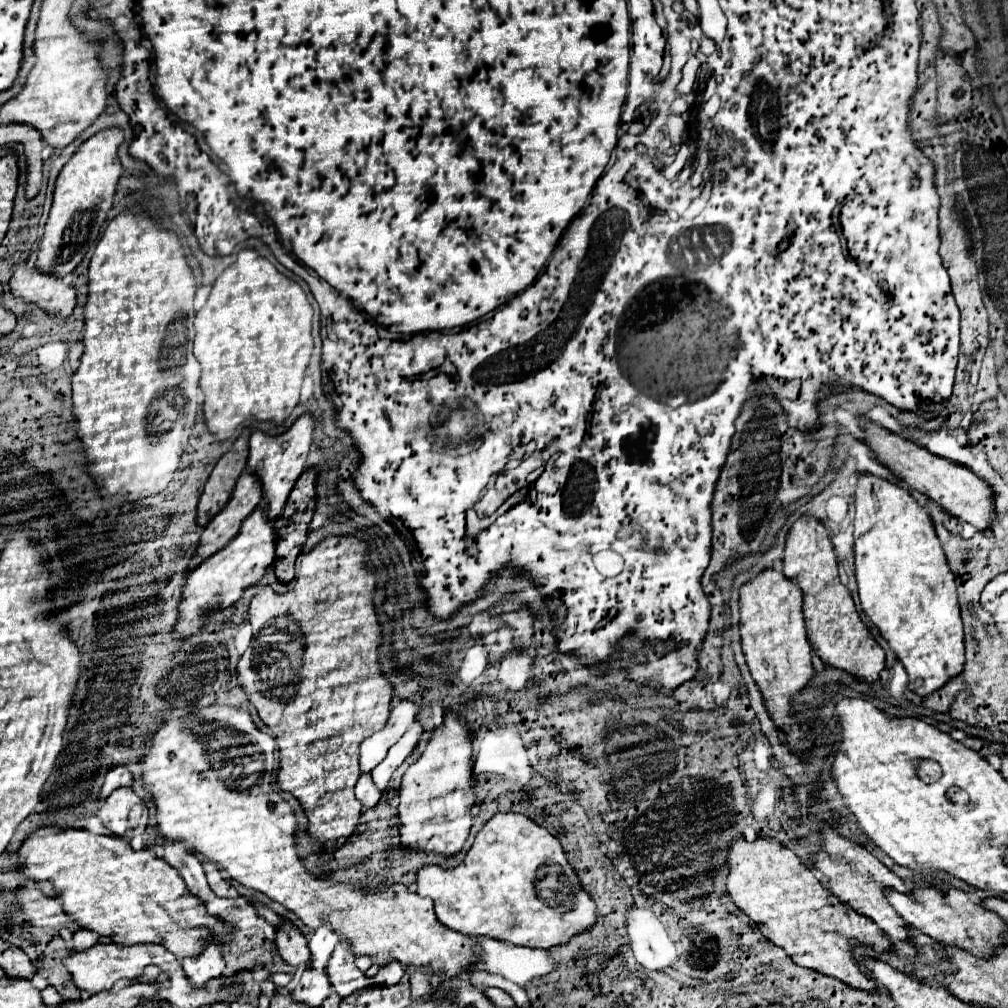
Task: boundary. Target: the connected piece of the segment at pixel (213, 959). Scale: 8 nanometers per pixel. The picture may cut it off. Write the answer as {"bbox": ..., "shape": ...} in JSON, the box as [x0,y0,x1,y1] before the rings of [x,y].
{"bbox":[183,942,225,986],"shape":[[[207,942],[199,956],[183,960],[183,970],[193,986],[203,986],[209,978],[221,976],[223,968],[225,962],[221,958],[221,950],[213,942]]]}

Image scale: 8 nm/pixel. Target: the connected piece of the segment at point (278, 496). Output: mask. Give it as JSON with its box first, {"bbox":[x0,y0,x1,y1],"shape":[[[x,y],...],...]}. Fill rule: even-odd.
{"bbox":[247,412,315,518],"shape":[[[303,412],[285,432],[281,432],[277,436],[269,436],[261,430],[255,430],[251,434],[247,470],[253,472],[263,484],[263,500],[267,502],[269,518],[277,518],[281,514],[291,488],[295,486],[297,478],[305,470],[305,462],[307,462],[309,448],[313,442],[313,430],[315,430],[315,416],[311,412]]]}

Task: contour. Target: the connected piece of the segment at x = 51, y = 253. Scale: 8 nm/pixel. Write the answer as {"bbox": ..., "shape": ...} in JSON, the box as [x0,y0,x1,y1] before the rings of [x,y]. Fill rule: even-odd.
{"bbox":[37,126,123,276],"shape":[[[119,126],[105,128],[91,136],[87,142],[83,142],[71,156],[71,160],[63,166],[55,184],[53,206],[45,224],[45,234],[41,238],[41,250],[37,254],[39,270],[55,276],[65,276],[67,272],[75,270],[75,266],[87,254],[89,246],[97,242],[107,212],[113,206],[117,180],[123,172],[117,156],[123,140],[123,130]]]}

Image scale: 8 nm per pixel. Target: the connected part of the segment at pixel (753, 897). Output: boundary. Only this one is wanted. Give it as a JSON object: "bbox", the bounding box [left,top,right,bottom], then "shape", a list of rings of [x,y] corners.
{"bbox":[727,836,891,992],"shape":[[[735,836],[727,846],[727,870],[727,894],[735,906],[759,924],[761,934],[781,946],[797,966],[813,968],[867,992],[877,988],[851,960],[849,950],[853,944],[865,942],[883,952],[891,950],[891,942],[871,918],[857,914],[849,904],[827,892],[791,848],[775,838],[759,836],[749,842],[743,836]]]}

